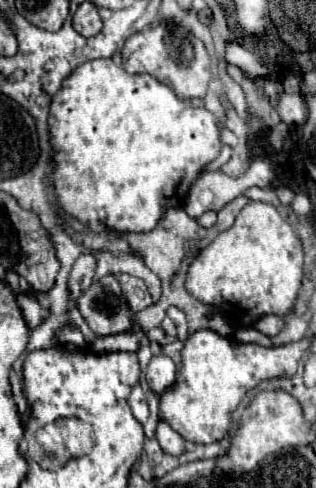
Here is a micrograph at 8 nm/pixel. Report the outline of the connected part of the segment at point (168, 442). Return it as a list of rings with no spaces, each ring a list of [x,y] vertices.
[[[158,420],[156,438],[158,438],[162,450],[166,450],[166,454],[178,456],[178,454],[182,454],[182,452],[186,450],[184,438],[182,438],[178,432],[174,432],[174,430],[168,426],[168,422],[164,422],[164,420]]]

